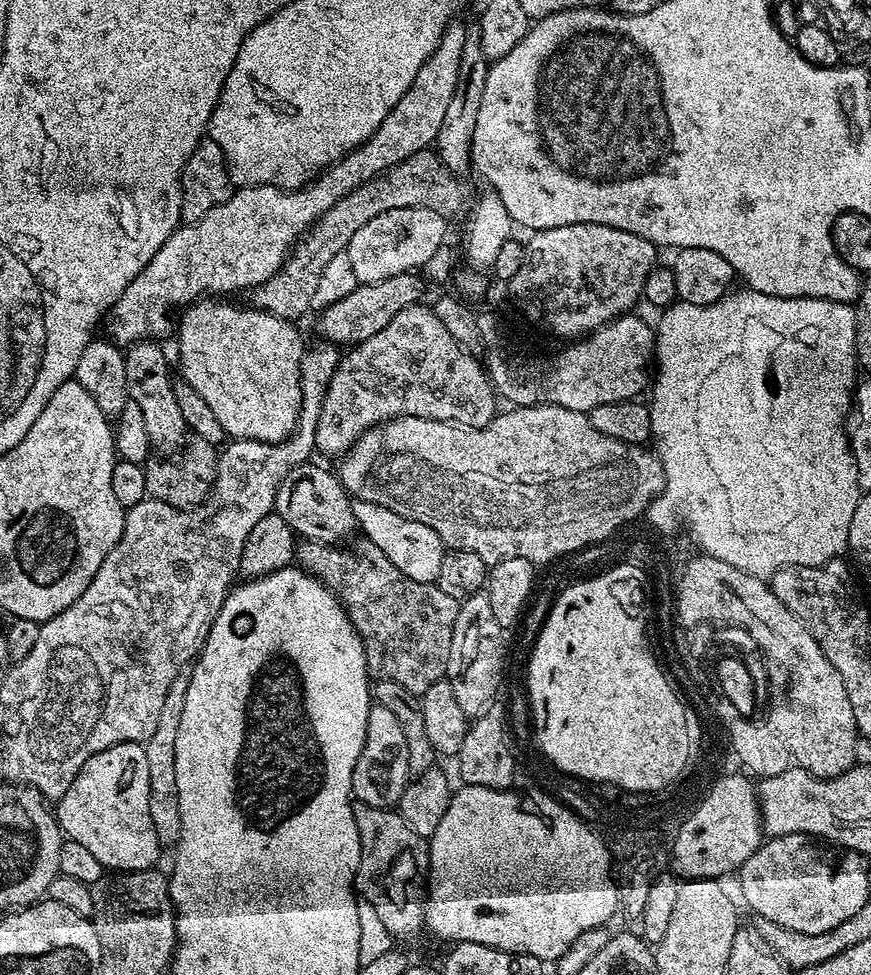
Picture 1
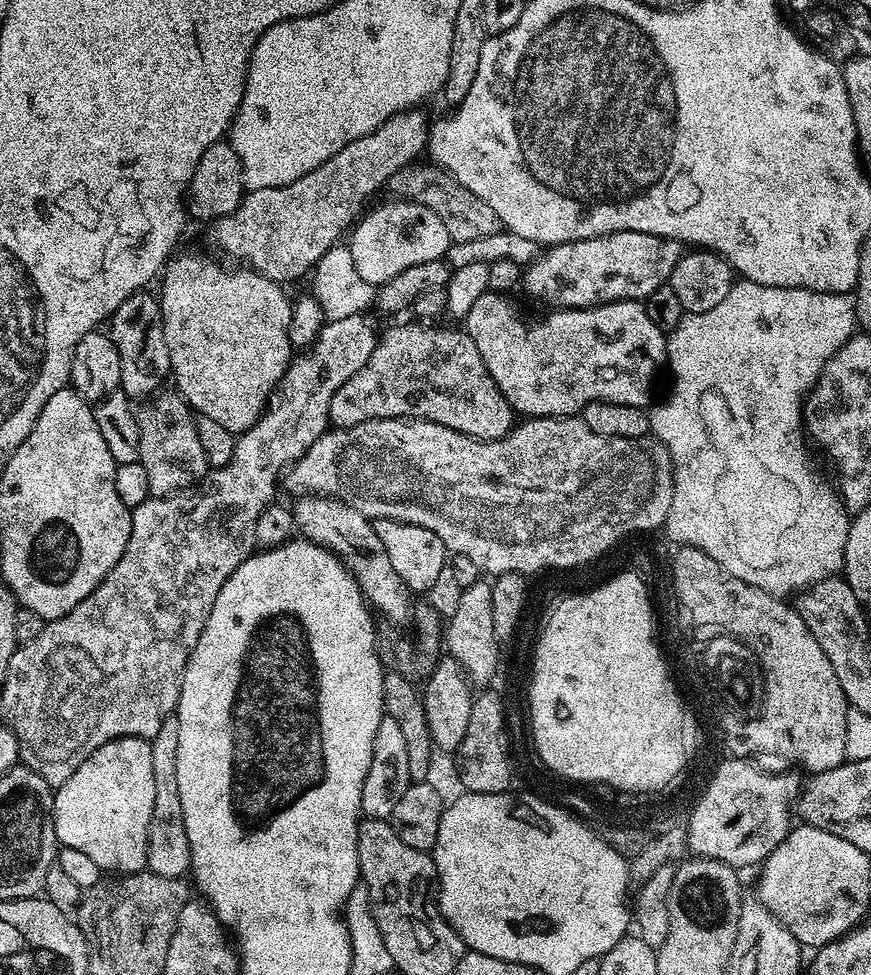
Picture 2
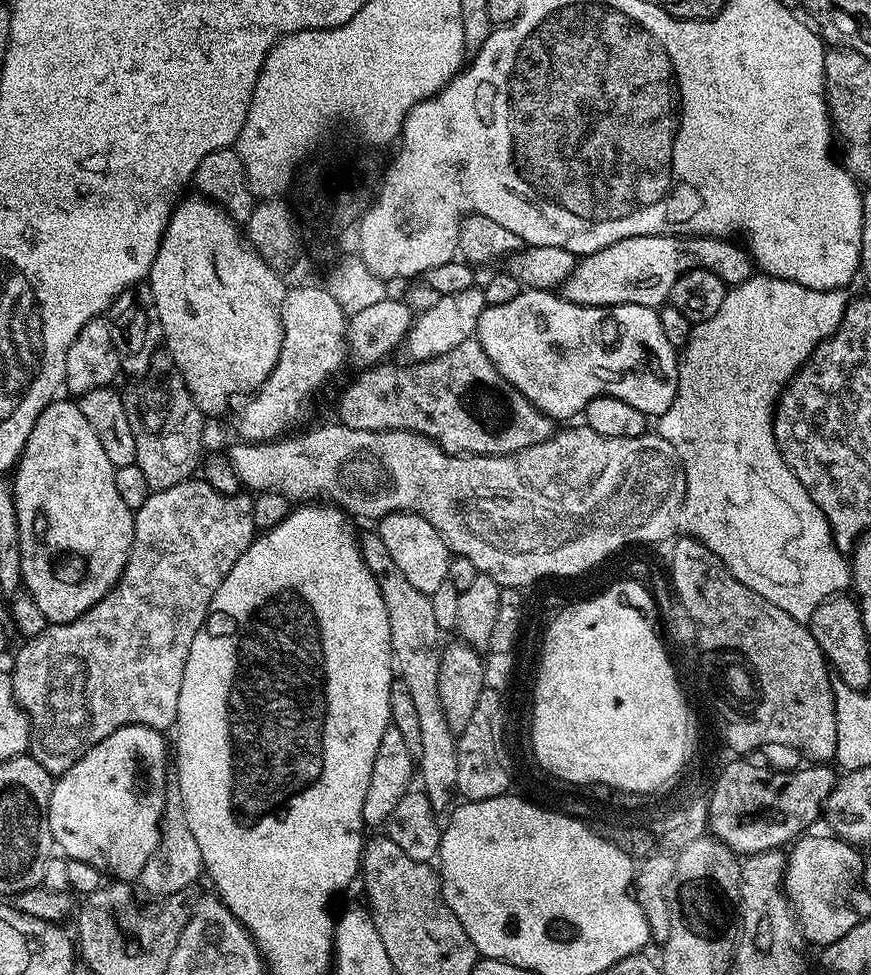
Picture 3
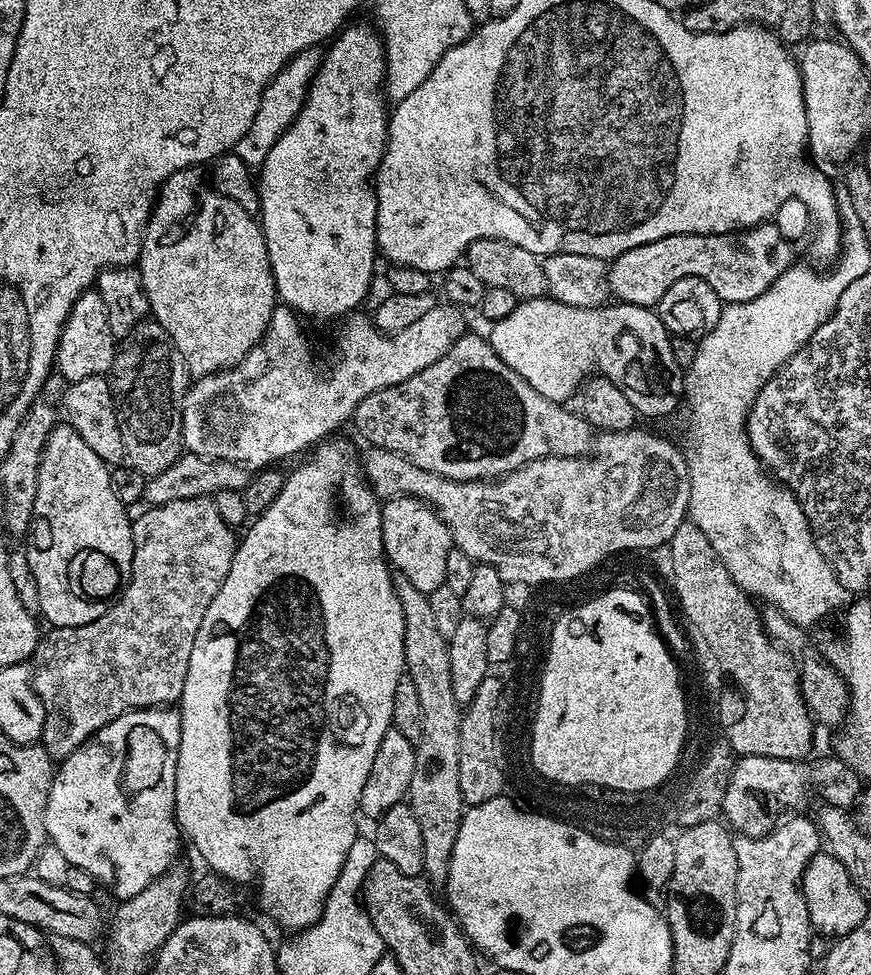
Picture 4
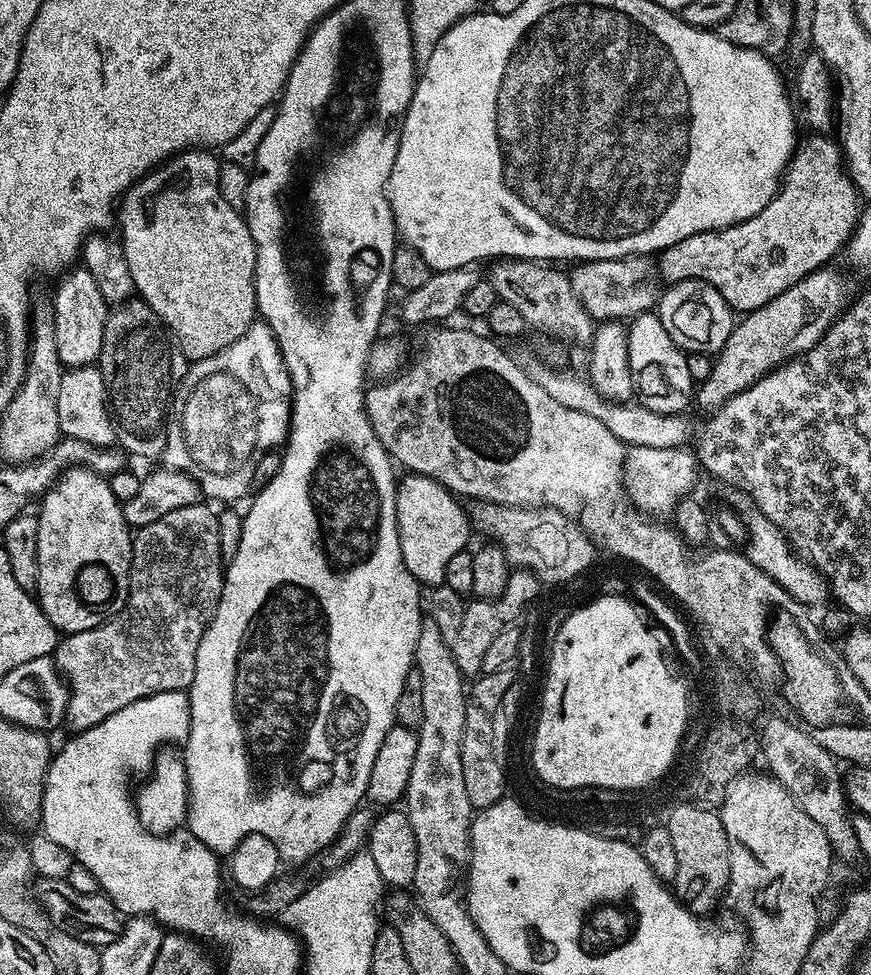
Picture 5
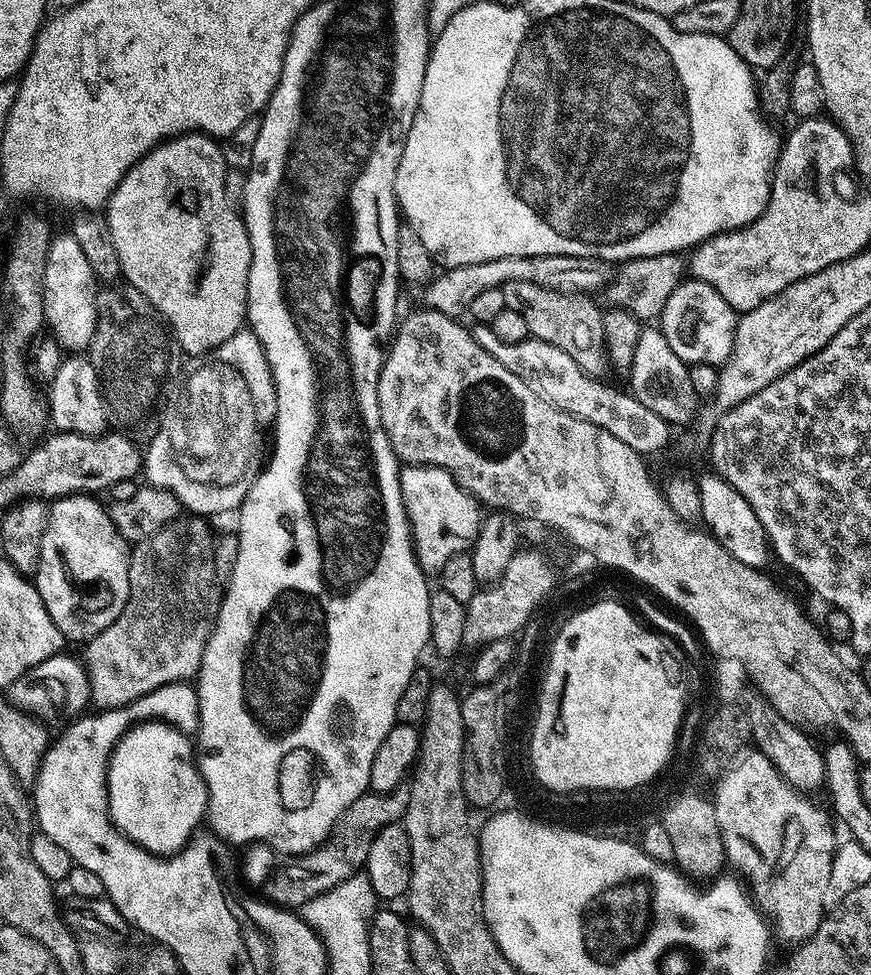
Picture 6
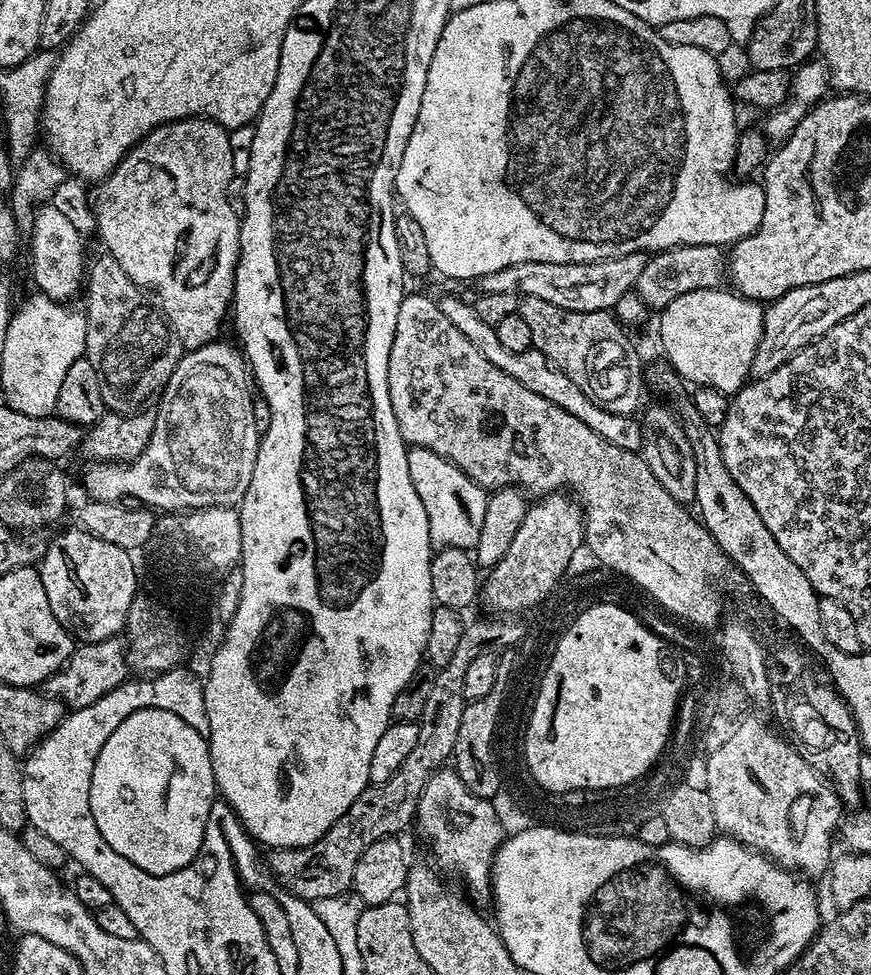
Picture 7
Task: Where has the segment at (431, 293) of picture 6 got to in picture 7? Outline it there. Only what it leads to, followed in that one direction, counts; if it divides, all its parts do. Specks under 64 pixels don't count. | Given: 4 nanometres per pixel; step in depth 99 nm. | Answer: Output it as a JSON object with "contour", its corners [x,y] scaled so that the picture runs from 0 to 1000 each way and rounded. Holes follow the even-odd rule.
{"contour":[[[729,258],[718,263],[706,263],[699,267],[683,267],[672,271],[646,271],[645,269],[595,269],[590,273],[581,273],[567,281],[558,281],[549,288],[550,298],[563,302],[590,302],[595,306],[612,304],[622,306],[636,314],[645,314],[645,318],[659,318],[660,320],[697,320],[706,317],[710,306],[714,302],[727,298],[730,294],[732,281],[742,277],[742,269],[745,259]]]}

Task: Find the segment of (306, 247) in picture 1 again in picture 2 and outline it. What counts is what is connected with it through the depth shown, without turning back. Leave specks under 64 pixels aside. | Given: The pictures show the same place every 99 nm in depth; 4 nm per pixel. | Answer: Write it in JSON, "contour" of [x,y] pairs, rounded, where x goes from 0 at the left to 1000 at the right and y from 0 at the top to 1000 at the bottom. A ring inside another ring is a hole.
{"contour":[[[478,166],[470,171],[460,172],[457,178],[450,181],[449,192],[455,192],[454,200],[458,204],[483,209],[486,213],[494,214],[507,228],[510,238],[518,249],[544,248],[563,244],[568,238],[575,237],[576,231],[572,219],[567,219],[567,214],[558,211],[558,207],[553,207],[549,199],[530,191],[509,172],[495,166],[482,167]]]}

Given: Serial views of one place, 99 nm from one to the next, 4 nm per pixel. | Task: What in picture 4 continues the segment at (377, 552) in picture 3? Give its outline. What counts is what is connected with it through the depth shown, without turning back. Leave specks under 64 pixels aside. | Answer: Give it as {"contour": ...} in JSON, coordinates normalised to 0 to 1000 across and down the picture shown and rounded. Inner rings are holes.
{"contour":[[[460,590],[454,592],[452,598],[457,613],[462,617],[462,630],[464,631],[464,684],[466,692],[472,695],[475,705],[480,707],[480,717],[485,720],[485,757],[476,763],[475,798],[471,798],[466,823],[475,831],[475,839],[480,839],[480,847],[485,850],[486,897],[497,908],[509,908],[514,902],[521,864],[526,864],[526,851],[535,832],[535,826],[530,818],[530,806],[526,806],[530,723],[521,716],[521,708],[517,708],[514,656],[504,649],[503,637],[498,634],[498,629],[494,627],[491,608],[471,601],[468,594]]]}

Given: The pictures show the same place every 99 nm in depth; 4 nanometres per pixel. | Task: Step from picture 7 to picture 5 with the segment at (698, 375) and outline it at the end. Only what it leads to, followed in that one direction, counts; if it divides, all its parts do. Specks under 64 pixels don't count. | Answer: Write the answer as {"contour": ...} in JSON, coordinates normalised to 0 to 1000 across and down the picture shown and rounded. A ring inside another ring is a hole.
{"contour":[[[780,287],[777,291],[763,294],[758,301],[755,323],[760,334],[765,334],[765,343],[769,343],[788,363],[825,361],[843,335],[842,317],[836,315],[829,302],[808,287]]]}

